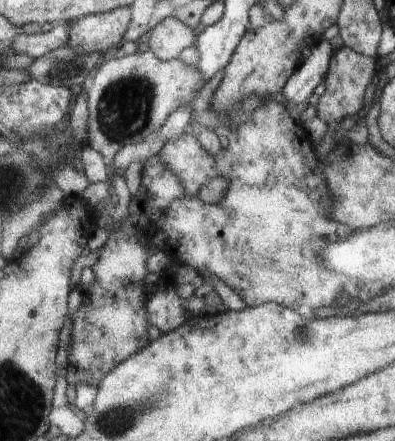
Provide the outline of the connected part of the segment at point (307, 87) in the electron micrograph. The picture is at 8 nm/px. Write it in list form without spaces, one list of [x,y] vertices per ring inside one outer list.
[[[322,39],[311,49],[309,58],[302,57],[300,65],[288,78],[282,91],[285,101],[293,109],[295,105],[306,103],[312,97],[314,88],[322,83],[328,71],[333,53],[330,42]]]

